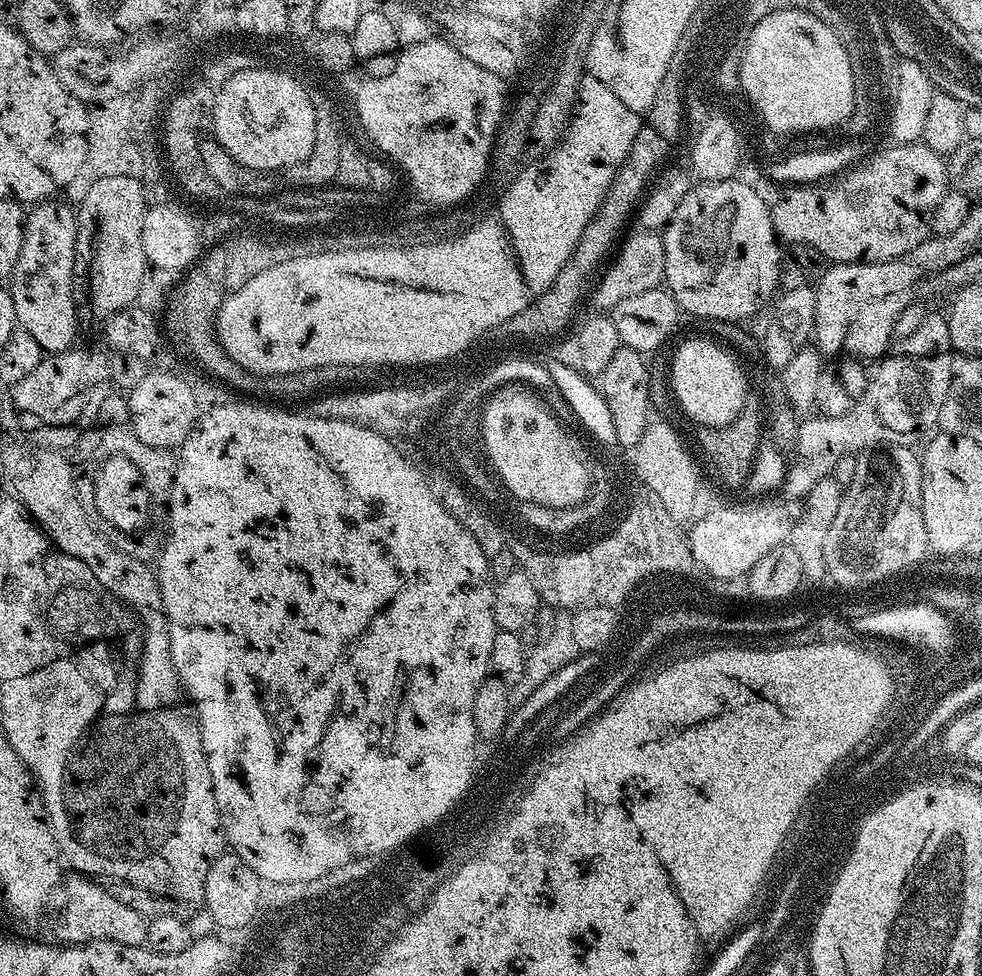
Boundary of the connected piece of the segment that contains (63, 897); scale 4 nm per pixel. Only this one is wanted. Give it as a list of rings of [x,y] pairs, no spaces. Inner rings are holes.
[[[79,874],[65,875],[60,885],[50,894],[46,921],[61,945],[114,942],[118,946],[143,948],[148,942],[149,917],[143,916],[134,906],[126,906],[111,887]]]

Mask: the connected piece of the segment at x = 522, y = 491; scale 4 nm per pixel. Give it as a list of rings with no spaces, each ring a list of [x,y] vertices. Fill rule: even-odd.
[[[504,386],[488,396],[482,408],[484,449],[500,483],[515,499],[532,500],[542,506],[573,504],[584,496],[584,468],[570,454],[561,432],[554,428],[551,414],[546,412],[543,399],[524,386]]]

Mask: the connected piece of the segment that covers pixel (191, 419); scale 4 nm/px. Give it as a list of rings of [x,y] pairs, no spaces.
[[[150,370],[134,390],[127,393],[128,409],[134,426],[134,434],[146,442],[146,446],[158,446],[176,450],[188,439],[196,427],[196,392],[180,376],[172,372]]]

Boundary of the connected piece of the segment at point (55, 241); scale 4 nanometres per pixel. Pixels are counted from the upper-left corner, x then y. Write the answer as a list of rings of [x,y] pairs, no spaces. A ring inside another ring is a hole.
[[[56,202],[37,203],[25,215],[22,250],[18,250],[18,262],[14,262],[14,270],[10,277],[10,291],[14,302],[16,323],[23,331],[30,334],[30,338],[34,338],[34,342],[38,342],[38,346],[46,354],[67,352],[77,343],[77,289],[74,287],[74,277],[76,275],[76,213],[71,207],[68,209],[64,204],[52,203]]]

